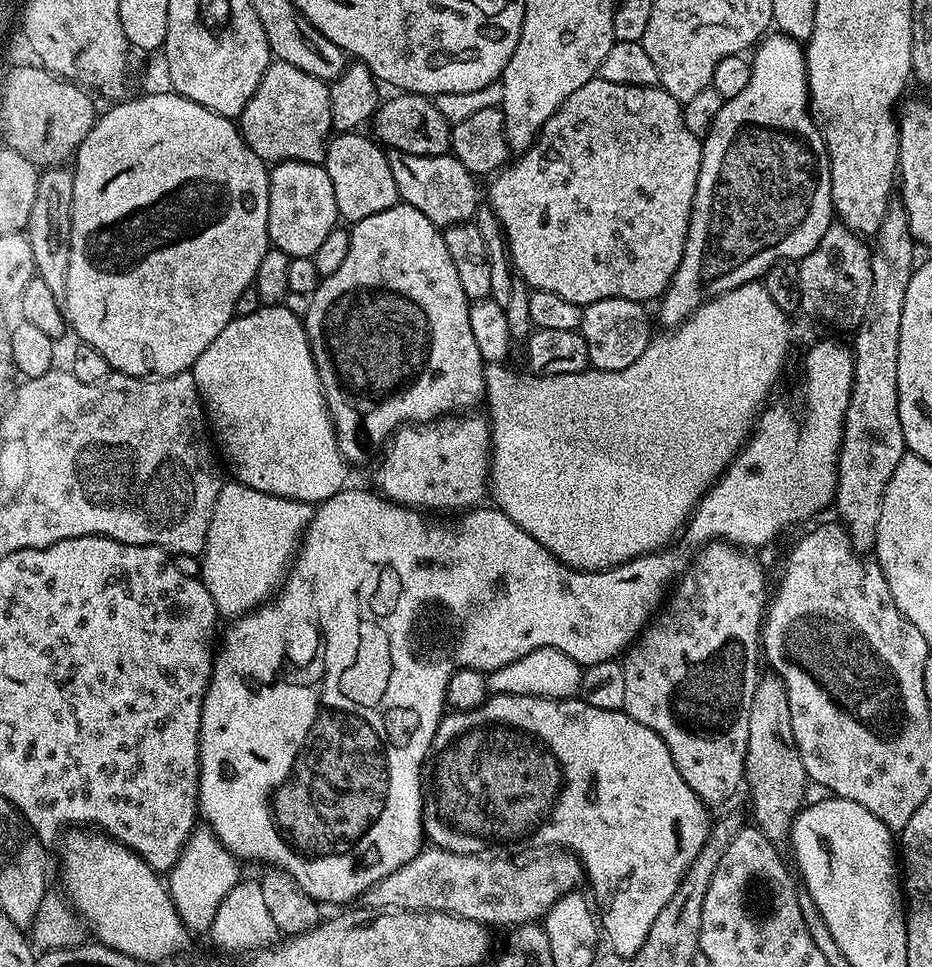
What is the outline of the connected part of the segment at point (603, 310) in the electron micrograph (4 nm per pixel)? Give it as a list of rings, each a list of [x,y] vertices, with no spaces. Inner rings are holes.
[[[602,298],[593,304],[583,305],[584,313],[578,329],[586,338],[589,365],[595,371],[626,370],[646,350],[652,341],[654,329],[648,321],[648,312],[643,303],[630,298]]]

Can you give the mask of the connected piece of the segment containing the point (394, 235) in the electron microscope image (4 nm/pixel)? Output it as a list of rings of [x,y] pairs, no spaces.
[[[397,202],[390,210],[382,210],[382,214],[370,214],[370,218],[362,218],[351,225],[348,237],[350,250],[346,250],[346,258],[342,266],[334,270],[334,274],[323,277],[320,285],[313,290],[307,301],[308,313],[303,313],[304,328],[308,331],[308,340],[312,343],[312,352],[316,356],[316,364],[320,367],[320,384],[324,388],[324,397],[332,410],[336,421],[336,434],[340,438],[340,449],[349,465],[364,464],[368,459],[379,457],[382,449],[392,439],[392,433],[398,428],[413,422],[431,422],[449,414],[463,413],[472,410],[476,403],[485,399],[484,365],[482,354],[478,354],[478,346],[474,342],[474,334],[470,330],[470,302],[462,290],[462,282],[458,282],[458,270],[454,270],[454,262],[450,262],[450,254],[446,250],[444,233],[437,228],[422,210],[414,210],[414,206]]]

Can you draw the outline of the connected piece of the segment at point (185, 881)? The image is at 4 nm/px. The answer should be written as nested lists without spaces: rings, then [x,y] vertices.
[[[199,834],[190,836],[178,862],[166,878],[166,887],[179,917],[194,934],[207,933],[211,929],[222,899],[239,883],[242,876],[239,859],[228,848],[222,846],[217,838],[210,836],[207,839],[207,842],[204,842]]]

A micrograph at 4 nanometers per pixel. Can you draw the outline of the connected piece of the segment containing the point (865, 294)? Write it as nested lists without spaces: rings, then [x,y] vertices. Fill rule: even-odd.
[[[834,222],[828,227],[826,234],[822,234],[822,242],[798,262],[801,313],[832,328],[855,330],[860,325],[870,302],[872,285],[872,254],[869,245],[864,244],[867,244],[865,237],[851,232],[844,224]]]

